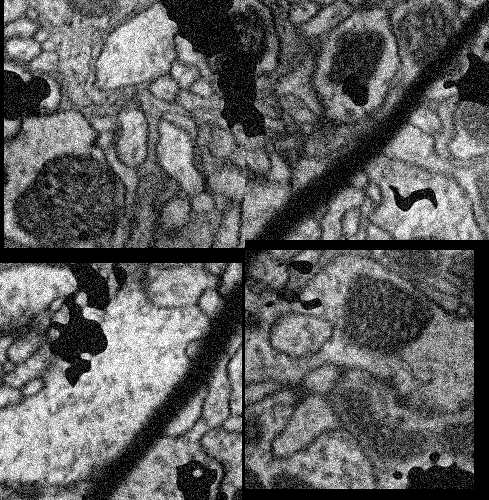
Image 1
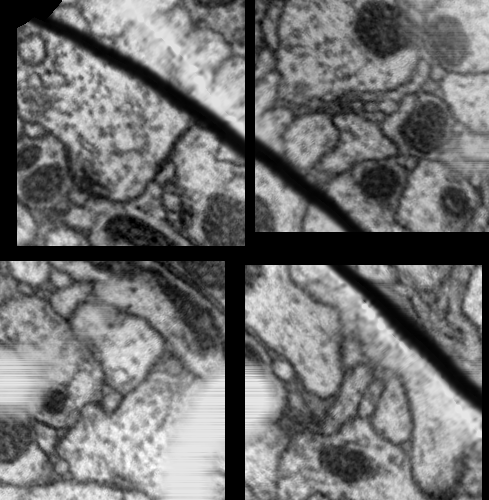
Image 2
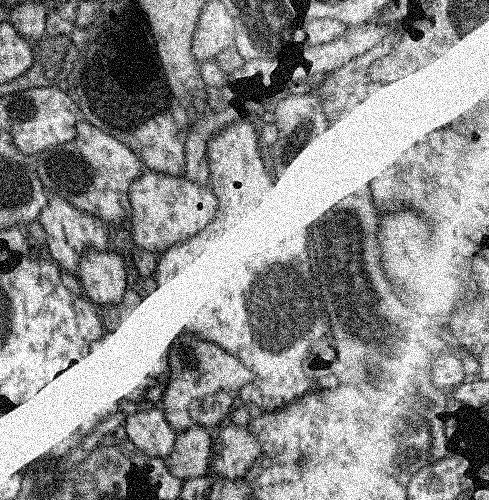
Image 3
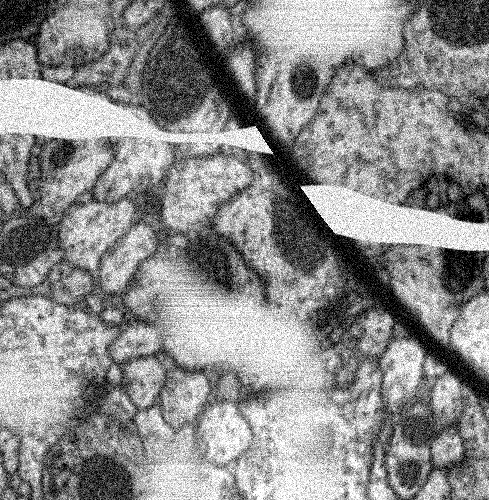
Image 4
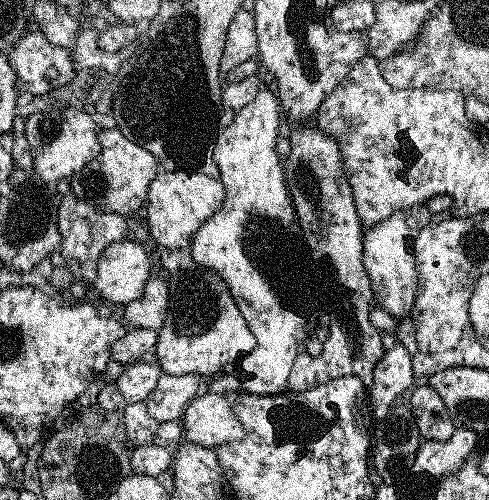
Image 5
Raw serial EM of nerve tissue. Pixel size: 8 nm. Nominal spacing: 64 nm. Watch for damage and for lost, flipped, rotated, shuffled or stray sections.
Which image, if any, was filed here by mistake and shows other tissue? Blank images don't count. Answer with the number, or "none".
1

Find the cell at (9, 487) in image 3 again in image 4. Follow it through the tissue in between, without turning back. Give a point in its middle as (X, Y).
(7, 441)

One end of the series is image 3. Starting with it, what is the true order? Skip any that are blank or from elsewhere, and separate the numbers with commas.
3, 2, 5, 4

